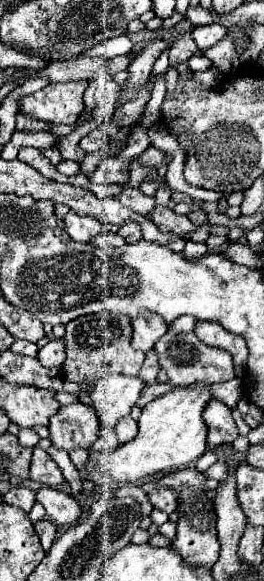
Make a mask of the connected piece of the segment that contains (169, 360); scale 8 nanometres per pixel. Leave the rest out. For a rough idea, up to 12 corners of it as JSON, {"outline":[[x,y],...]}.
{"outline":[[165,333],[155,351],[173,385],[235,377],[223,349]]}

